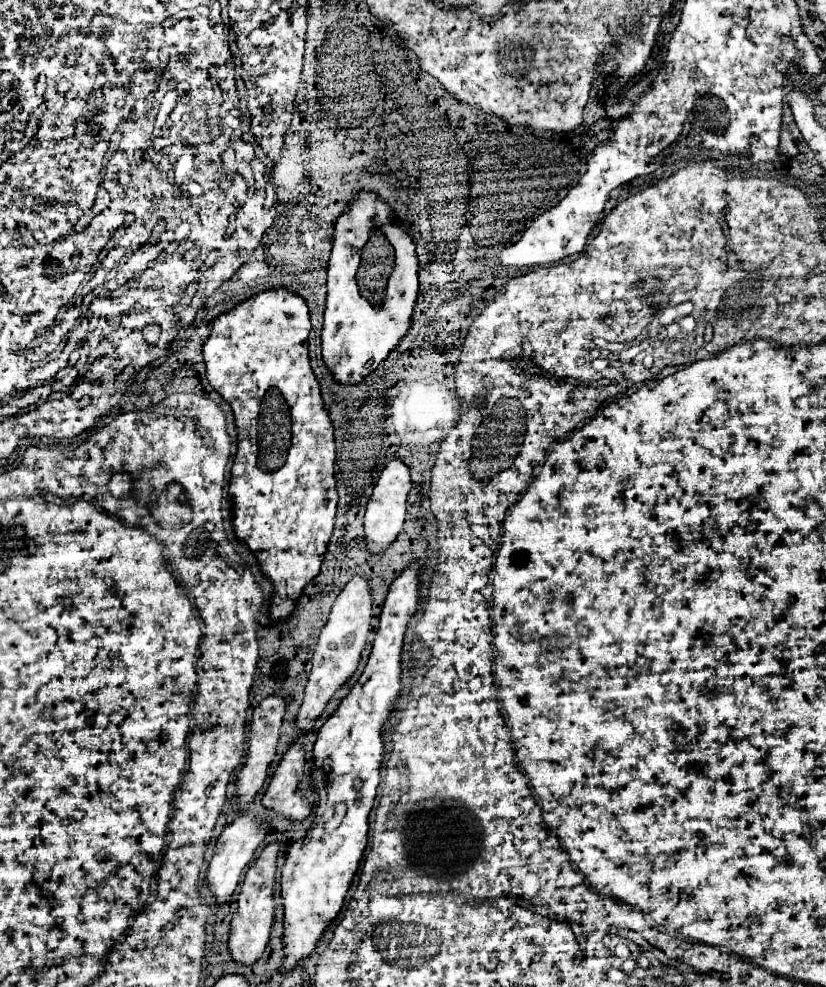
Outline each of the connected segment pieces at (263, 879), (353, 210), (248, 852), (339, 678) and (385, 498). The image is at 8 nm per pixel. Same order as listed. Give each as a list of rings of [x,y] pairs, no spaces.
[[[271,843],[263,849],[259,859],[249,867],[241,893],[239,893],[239,907],[233,913],[231,929],[229,929],[229,951],[233,955],[233,961],[241,965],[253,965],[257,959],[261,959],[265,945],[269,941],[269,931],[273,925],[273,883],[275,883],[275,859],[279,853],[279,843]]]
[[[361,191],[359,195],[355,195],[355,199],[349,203],[349,211],[345,211],[337,223],[335,223],[335,237],[333,237],[333,251],[331,251],[331,259],[329,259],[329,269],[327,269],[327,303],[325,303],[325,321],[323,321],[323,331],[321,331],[321,353],[323,353],[323,361],[327,365],[327,369],[331,371],[333,379],[341,385],[357,385],[361,383],[369,373],[373,373],[387,357],[389,353],[401,343],[401,339],[407,335],[407,331],[411,329],[411,317],[415,311],[415,301],[417,301],[417,257],[415,257],[415,245],[411,241],[411,237],[403,231],[403,227],[397,225],[397,219],[393,219],[391,209],[373,193]]]
[[[241,813],[231,825],[225,827],[225,831],[221,833],[221,837],[215,843],[213,859],[207,869],[207,887],[215,895],[215,905],[223,905],[229,901],[229,897],[233,895],[233,891],[241,879],[243,869],[253,861],[253,855],[263,839],[265,839],[265,831],[259,827],[259,821],[251,813]]]
[[[355,575],[345,585],[345,589],[339,593],[337,601],[333,603],[329,621],[325,623],[319,643],[315,647],[313,667],[311,667],[311,673],[309,673],[309,679],[305,685],[305,699],[295,717],[295,727],[299,733],[307,733],[313,729],[315,719],[321,717],[327,703],[335,695],[335,691],[341,689],[347,683],[347,679],[355,673],[361,651],[365,647],[369,629],[371,629],[369,623],[371,623],[371,591],[369,591],[367,581],[361,575]]]
[[[391,459],[389,465],[383,469],[371,499],[367,503],[367,511],[365,511],[365,521],[363,521],[363,529],[365,529],[365,543],[367,549],[371,553],[383,553],[401,533],[401,527],[405,523],[405,501],[407,501],[407,493],[411,489],[411,475],[409,475],[409,467],[401,461],[401,459]]]

